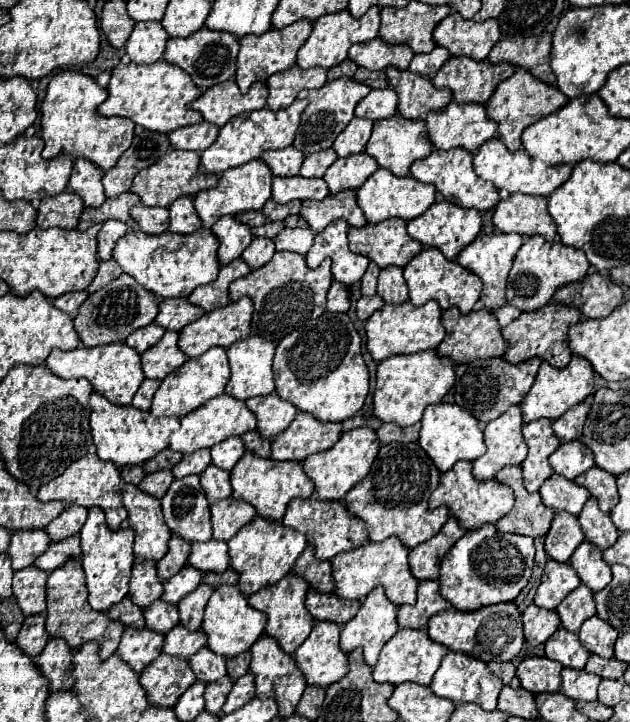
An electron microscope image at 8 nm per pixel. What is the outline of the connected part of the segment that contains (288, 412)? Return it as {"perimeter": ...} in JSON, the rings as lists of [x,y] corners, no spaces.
{"perimeter":[[[270,393],[266,397],[258,395],[256,399],[248,399],[246,405],[256,413],[258,419],[256,429],[268,439],[282,433],[298,413],[298,409],[292,407],[292,403],[278,399],[276,393]]]}

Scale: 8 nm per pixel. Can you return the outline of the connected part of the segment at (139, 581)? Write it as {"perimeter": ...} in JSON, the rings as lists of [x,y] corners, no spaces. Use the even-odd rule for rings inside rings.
{"perimeter":[[[150,559],[136,561],[132,579],[130,579],[128,597],[140,607],[148,607],[162,593],[164,593],[164,581],[158,577],[156,561],[154,559],[152,561]]]}

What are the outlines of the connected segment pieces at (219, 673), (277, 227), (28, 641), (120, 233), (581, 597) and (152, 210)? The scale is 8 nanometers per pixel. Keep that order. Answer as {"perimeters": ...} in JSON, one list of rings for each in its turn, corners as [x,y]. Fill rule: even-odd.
{"perimeters":[[[[208,647],[196,651],[196,655],[192,655],[188,663],[202,683],[212,683],[226,675],[226,659],[222,655],[216,655],[214,651],[208,651]]],[[[268,221],[266,225],[262,225],[262,227],[252,227],[252,233],[256,235],[256,237],[276,237],[280,231],[284,229],[284,221]]],[[[44,613],[30,615],[24,619],[24,625],[16,637],[18,647],[28,655],[40,655],[48,643],[48,633],[44,631]]],[[[116,219],[106,221],[104,227],[98,233],[98,257],[100,259],[110,259],[116,241],[120,237],[124,237],[126,233],[128,233],[128,225],[126,223],[120,223]]],[[[580,585],[578,589],[574,589],[558,607],[556,607],[556,613],[560,615],[560,621],[562,625],[576,633],[580,629],[580,625],[596,615],[596,607],[594,607],[594,599],[592,599],[592,591],[588,591],[588,587]]],[[[136,205],[130,211],[132,219],[138,223],[140,231],[156,235],[164,233],[168,229],[168,209],[164,207],[146,207],[146,205]]]]}

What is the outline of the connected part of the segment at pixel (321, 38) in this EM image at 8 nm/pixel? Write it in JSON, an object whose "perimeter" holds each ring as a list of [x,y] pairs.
{"perimeter":[[[370,7],[360,19],[352,17],[346,9],[338,11],[336,15],[322,15],[318,21],[314,21],[314,29],[310,37],[298,51],[298,65],[302,69],[310,69],[316,65],[330,69],[348,57],[348,49],[354,43],[364,43],[364,41],[374,39],[378,35],[378,29],[380,29],[380,9],[378,7]]]}

